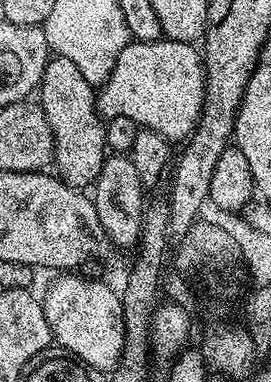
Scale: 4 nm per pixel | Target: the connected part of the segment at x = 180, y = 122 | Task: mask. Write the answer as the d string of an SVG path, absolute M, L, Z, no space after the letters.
M135 41L123 47L111 75L99 89L99 112L102 118L126 116L141 129L163 135L170 143L184 142L197 127L199 103L205 99L205 67L196 44L188 41Z

